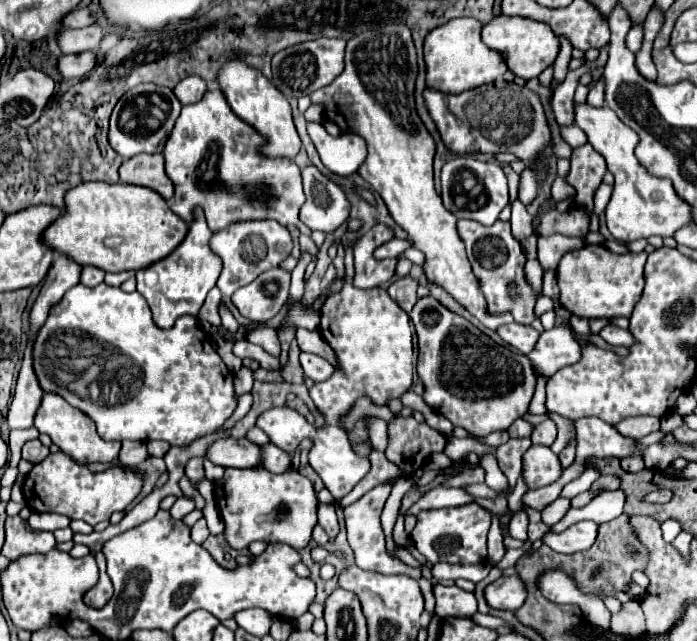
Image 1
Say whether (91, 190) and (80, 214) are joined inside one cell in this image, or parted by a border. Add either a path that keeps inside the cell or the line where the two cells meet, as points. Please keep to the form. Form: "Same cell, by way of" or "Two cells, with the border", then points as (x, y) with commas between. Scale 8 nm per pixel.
Same cell, by way of (74, 198)

